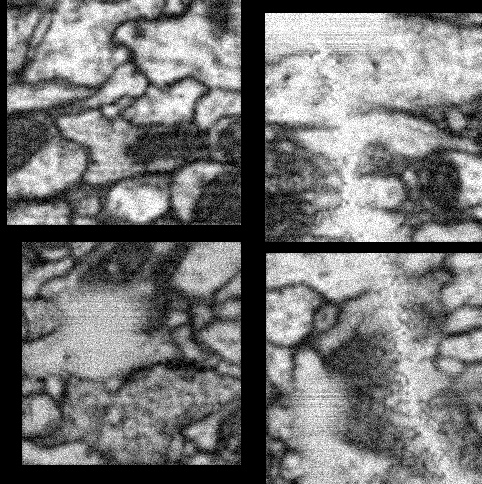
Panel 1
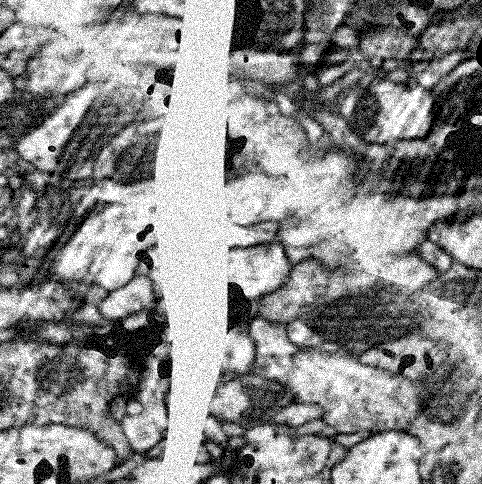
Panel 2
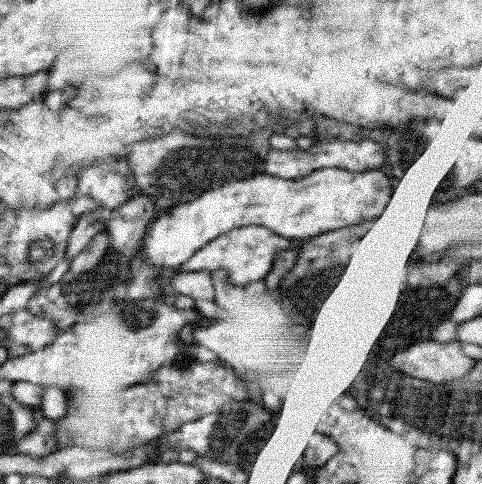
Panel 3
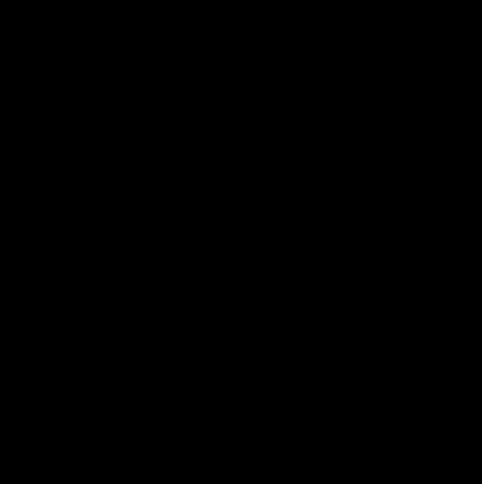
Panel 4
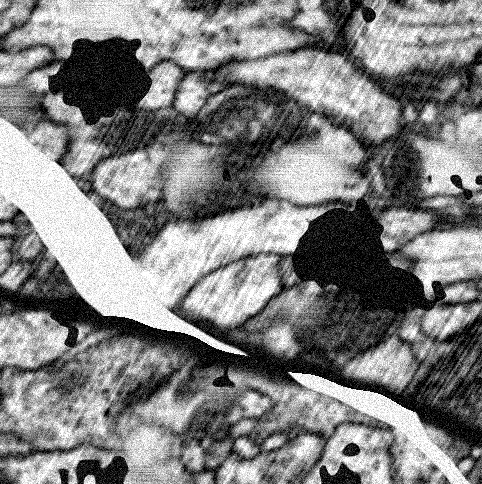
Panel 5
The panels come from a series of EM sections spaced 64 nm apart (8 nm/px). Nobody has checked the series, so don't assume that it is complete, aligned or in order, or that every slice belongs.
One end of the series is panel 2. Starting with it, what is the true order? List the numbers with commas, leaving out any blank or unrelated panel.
2, 5, 1, 3

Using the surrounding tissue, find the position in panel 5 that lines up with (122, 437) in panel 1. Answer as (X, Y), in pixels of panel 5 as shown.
(68, 423)

